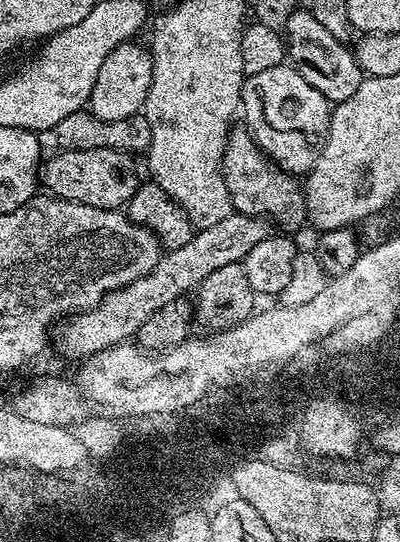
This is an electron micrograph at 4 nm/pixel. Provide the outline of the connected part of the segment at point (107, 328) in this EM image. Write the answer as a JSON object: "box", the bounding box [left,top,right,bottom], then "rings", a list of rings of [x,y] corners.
{"box":[52,212,271,360],"rings":[[[235,212],[220,220],[220,224],[212,224],[212,228],[197,231],[188,244],[163,253],[156,268],[152,268],[146,276],[140,276],[140,280],[113,290],[91,310],[83,310],[59,321],[52,330],[52,350],[54,346],[55,352],[66,358],[85,360],[96,352],[131,341],[137,335],[140,324],[144,324],[152,312],[164,308],[164,304],[169,304],[171,300],[189,295],[205,278],[212,276],[216,268],[246,259],[248,252],[252,252],[260,240],[271,237],[270,226],[265,218]]]}

